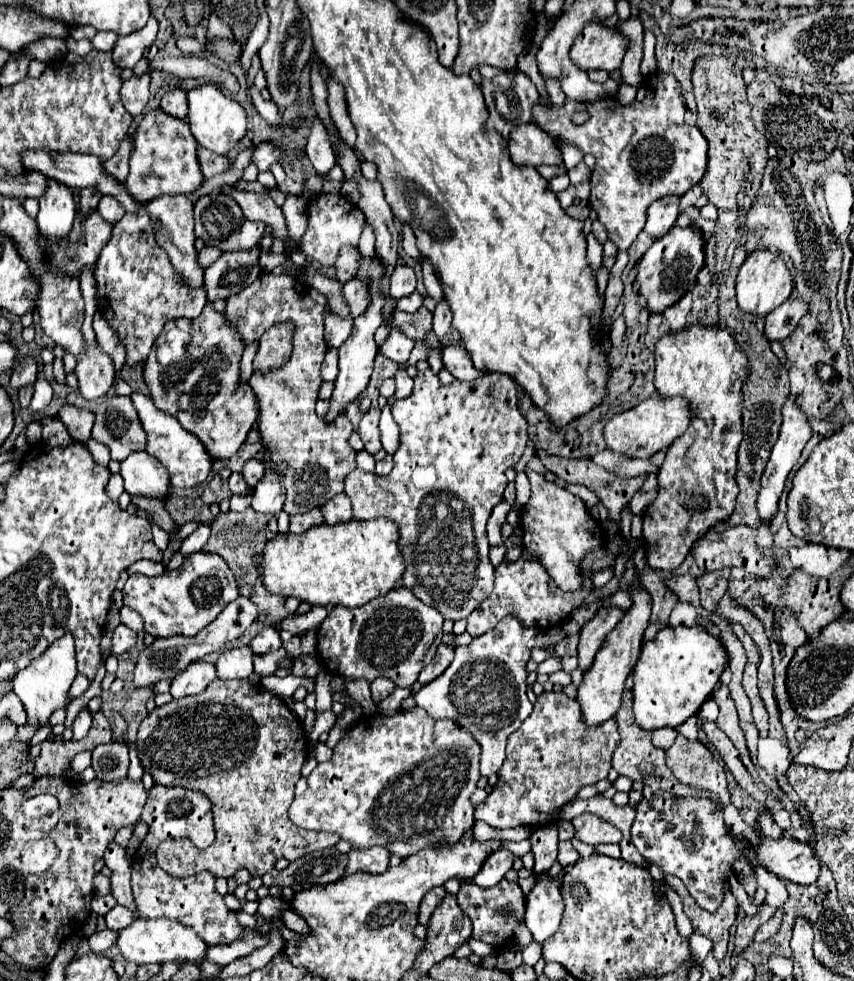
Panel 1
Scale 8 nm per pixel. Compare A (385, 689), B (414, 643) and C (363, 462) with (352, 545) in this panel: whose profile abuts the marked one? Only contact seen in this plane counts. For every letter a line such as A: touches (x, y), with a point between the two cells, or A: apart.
A: apart
B: touches (366, 602)
C: apart

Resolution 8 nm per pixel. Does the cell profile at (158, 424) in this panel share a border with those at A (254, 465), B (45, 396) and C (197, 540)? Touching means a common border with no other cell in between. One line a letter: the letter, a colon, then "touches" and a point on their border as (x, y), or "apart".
A: apart
B: apart
C: apart

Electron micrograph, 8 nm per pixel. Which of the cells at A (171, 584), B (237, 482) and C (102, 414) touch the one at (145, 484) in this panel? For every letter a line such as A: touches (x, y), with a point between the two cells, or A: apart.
A: apart
B: apart
C: touches (131, 453)

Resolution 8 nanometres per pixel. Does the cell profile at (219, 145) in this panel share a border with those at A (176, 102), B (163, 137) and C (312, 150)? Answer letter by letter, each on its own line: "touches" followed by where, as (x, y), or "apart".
A: touches (188, 104)
B: touches (191, 132)
C: apart

